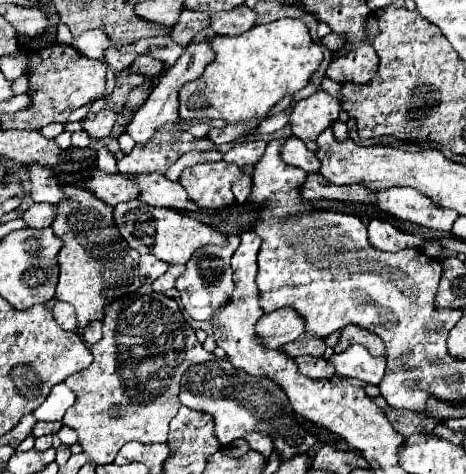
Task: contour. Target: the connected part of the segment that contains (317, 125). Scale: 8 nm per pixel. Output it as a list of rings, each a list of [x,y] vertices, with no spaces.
[[[318,90],[316,94],[296,102],[288,114],[288,124],[296,138],[316,140],[322,130],[338,120],[340,100],[332,98],[328,92]]]

